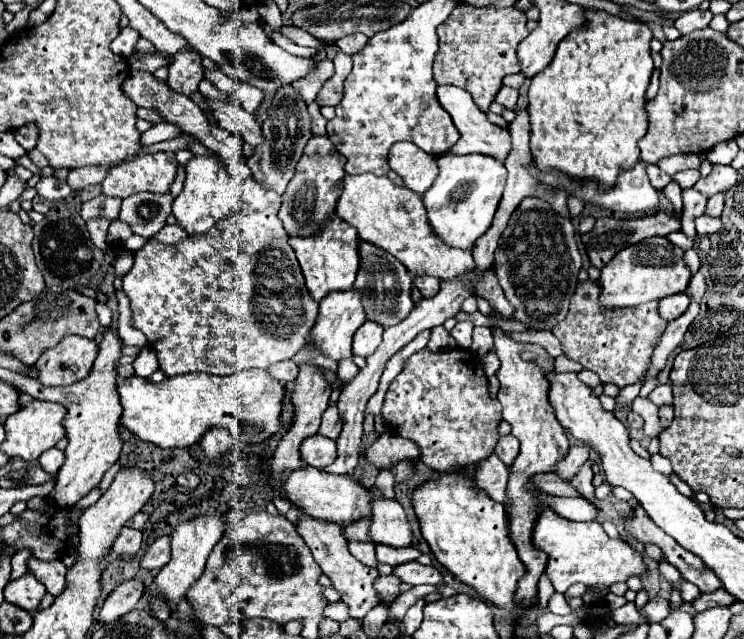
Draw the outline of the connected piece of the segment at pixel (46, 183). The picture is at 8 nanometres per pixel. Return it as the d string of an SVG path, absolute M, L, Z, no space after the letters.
M43 177L39 183L37 183L37 193L43 197L43 199L49 199L49 201L63 200L65 197L69 197L73 194L71 187L67 184L67 181L61 181L57 177Z

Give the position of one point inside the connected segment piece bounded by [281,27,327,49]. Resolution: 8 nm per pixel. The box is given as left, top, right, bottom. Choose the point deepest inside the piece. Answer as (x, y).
(296, 35)

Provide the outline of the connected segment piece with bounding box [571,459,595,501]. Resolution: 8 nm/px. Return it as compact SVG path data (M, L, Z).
M589 459L589 461L585 461L581 465L581 469L577 471L577 475L571 479L571 483L581 491L583 499L587 499L587 501L593 501L595 499L595 495L593 495L593 483L591 483L593 481L591 467L593 467L593 461Z

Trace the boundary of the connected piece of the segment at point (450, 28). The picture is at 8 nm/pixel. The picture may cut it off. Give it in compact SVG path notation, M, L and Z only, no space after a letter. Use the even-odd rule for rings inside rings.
M461 3L449 15L449 19L437 27L439 51L437 51L437 57L433 61L435 83L437 85L455 85L455 87L469 91L473 101L477 103L477 107L483 113L487 113L489 105L495 101L495 95L503 85L503 77L521 71L519 59L517 59L517 47L523 41L523 37L529 35L525 23L527 23L525 13L519 9L513 9L513 7L511 9L493 9L493 7L489 9L489 7L473 7L473 5Z

